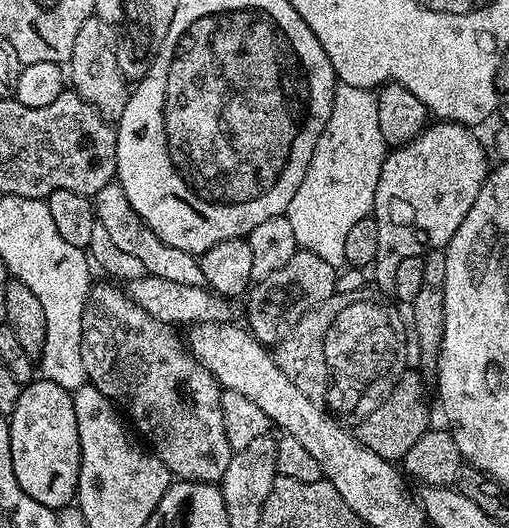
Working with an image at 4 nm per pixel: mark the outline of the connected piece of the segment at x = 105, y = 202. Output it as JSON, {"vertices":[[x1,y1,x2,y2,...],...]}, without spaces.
{"vertices":[[112,183,104,186,92,198,94,205,94,218,97,224,104,226,108,230,108,238,120,246,120,250,134,255,138,261,143,263,146,272,156,278,168,278,168,282,180,282,180,286,203,286,206,279,204,270,198,264,198,257,193,256,191,252,176,250,174,246,168,246,153,230,132,210,132,202,128,202,128,194,118,183]]}

